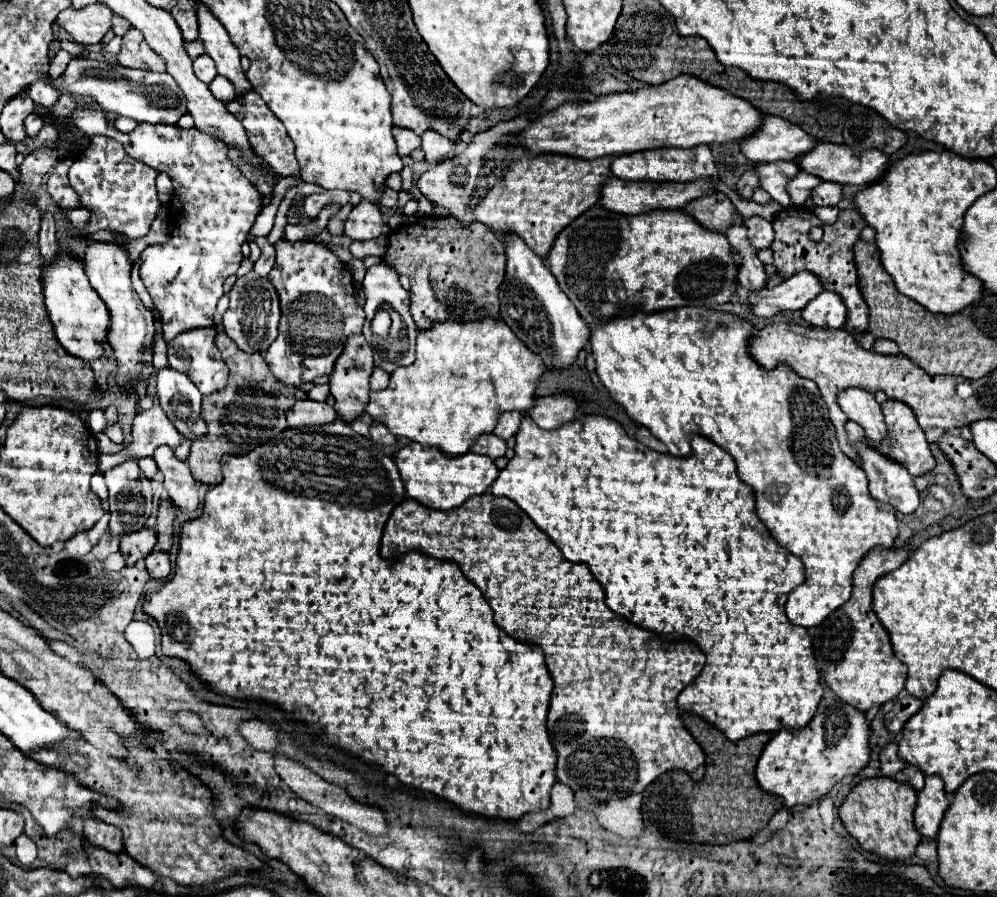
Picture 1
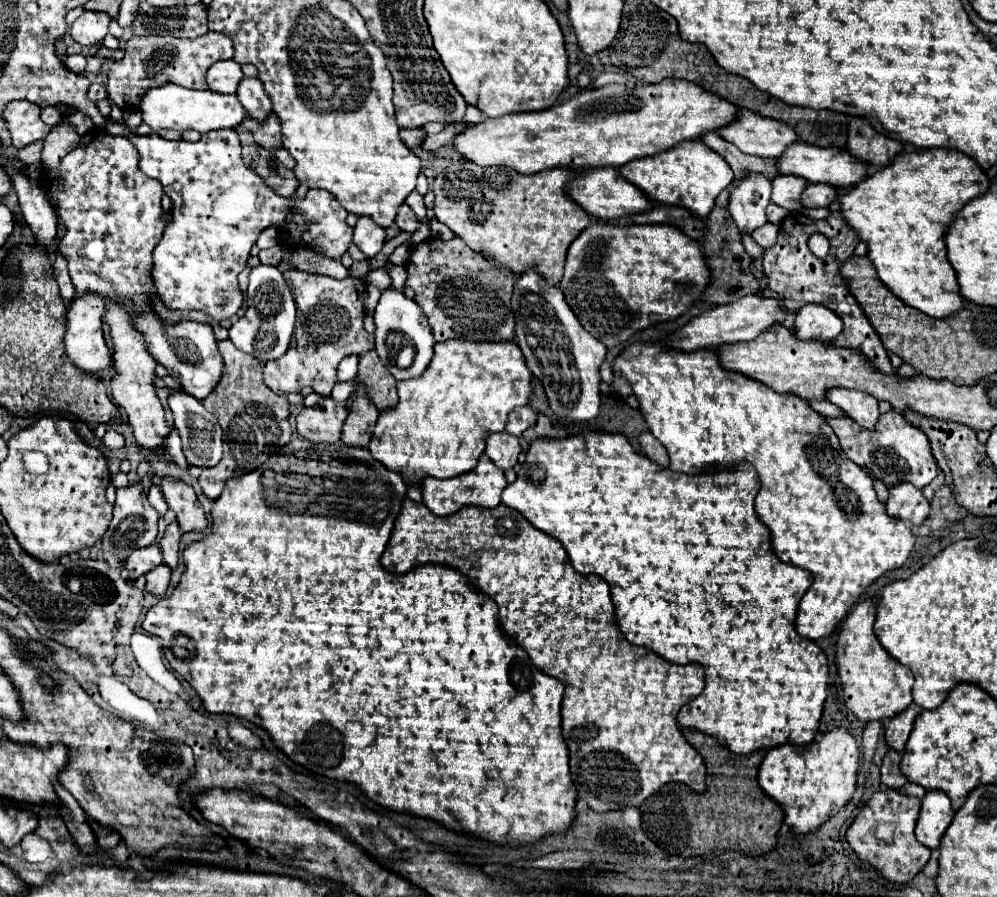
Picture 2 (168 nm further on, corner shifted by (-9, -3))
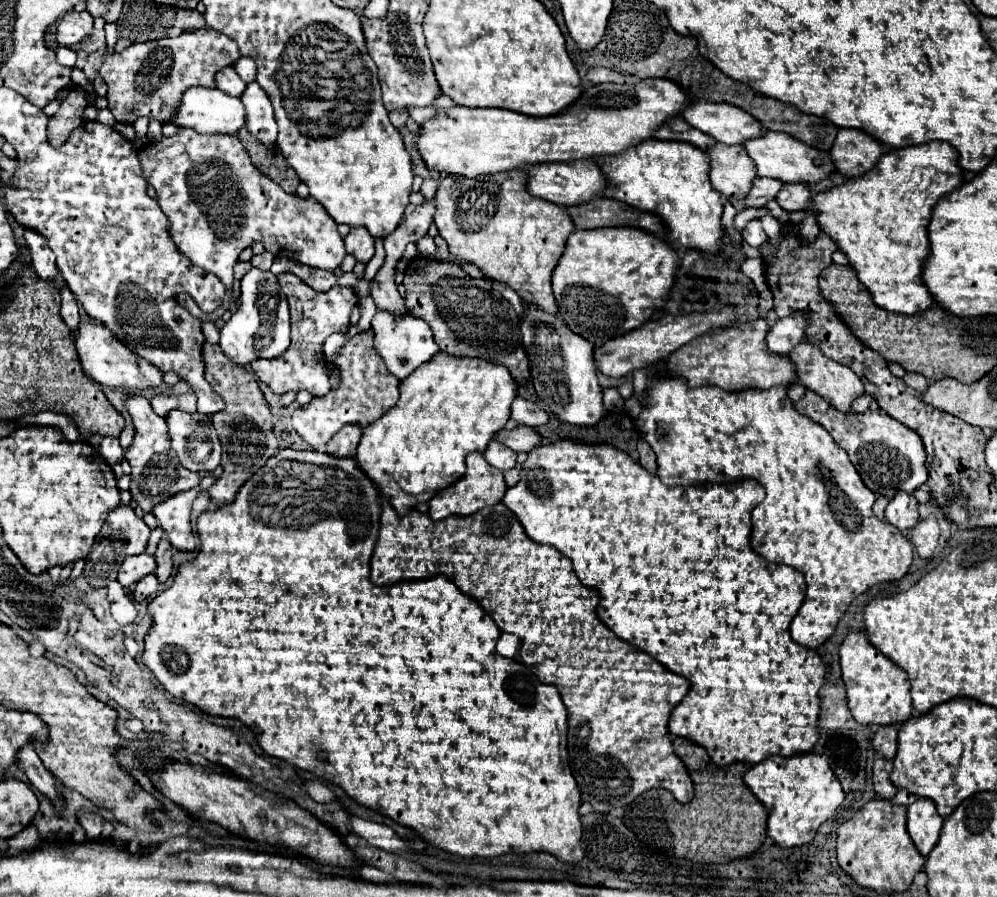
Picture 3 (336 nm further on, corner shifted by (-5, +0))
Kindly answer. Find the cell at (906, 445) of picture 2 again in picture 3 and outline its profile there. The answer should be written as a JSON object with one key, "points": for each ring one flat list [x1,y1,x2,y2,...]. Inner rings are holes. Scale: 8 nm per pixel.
{"points":[[807,390,805,398,795,402,795,408,801,414,809,416,813,422,821,424,833,436,833,440,849,454,849,460,863,478,865,486,875,494,891,498,895,496,897,490,913,492,927,482,929,472,927,472,923,440,919,438,917,432,911,432,905,424,897,422,889,414,871,412,871,410,863,414,843,414,811,390]]}

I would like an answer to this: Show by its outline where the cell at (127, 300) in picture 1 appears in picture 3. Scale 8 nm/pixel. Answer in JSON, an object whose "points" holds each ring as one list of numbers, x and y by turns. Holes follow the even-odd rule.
{"points":[[139,394,125,396,125,408,135,426,133,442,125,454,127,462,131,464,131,478,133,478,129,490,131,490,133,500,143,508,143,512,151,512,151,508,155,504,159,504,159,500,165,500,167,496,195,488,199,484,201,476,195,476,193,472,179,466,179,462,175,460,175,454,171,450,167,422,165,422,165,418,161,418,153,412,153,408,145,396,139,396]]}

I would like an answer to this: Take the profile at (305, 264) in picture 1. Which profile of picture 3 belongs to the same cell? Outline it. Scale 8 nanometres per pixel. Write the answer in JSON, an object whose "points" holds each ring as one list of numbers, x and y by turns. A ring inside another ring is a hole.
{"points":[[279,274,279,284,289,300,291,310,291,346,287,352,275,360,259,360,253,362,253,374,257,380,265,382,275,394,285,394,289,390,309,390,313,396,325,396,329,386,329,368,323,362,323,342,335,332,349,330,349,316,351,310,357,306,357,296,353,288,347,286,333,286,327,292,317,292,307,286,295,274]]}

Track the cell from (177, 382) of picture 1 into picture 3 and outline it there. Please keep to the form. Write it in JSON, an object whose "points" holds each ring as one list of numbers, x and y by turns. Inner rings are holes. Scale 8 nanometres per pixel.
{"points":[[173,408,167,414,171,448,187,470,215,470,221,462,221,442,209,416]]}

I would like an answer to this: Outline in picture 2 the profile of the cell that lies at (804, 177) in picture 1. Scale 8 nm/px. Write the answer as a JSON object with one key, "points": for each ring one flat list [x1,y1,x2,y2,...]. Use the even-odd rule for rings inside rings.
{"points":[[779,175,779,179,771,181,773,187,773,195,771,195,771,203,785,207,787,211,803,211,803,205,799,203,803,189,807,187,807,183,795,175]]}

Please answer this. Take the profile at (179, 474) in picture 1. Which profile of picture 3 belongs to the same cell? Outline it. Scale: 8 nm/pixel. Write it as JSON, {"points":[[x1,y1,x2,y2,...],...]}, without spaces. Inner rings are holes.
{"points":[[195,490,179,492,153,508,159,526,165,530,169,542,179,550,195,548,195,534,191,530,191,504,195,496,197,496]]}

